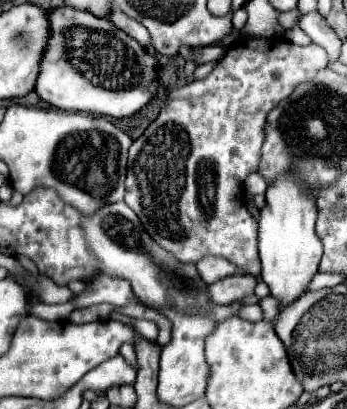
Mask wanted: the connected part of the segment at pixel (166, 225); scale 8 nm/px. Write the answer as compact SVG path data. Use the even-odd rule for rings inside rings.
M248 38L242 40L234 46L228 48L226 56L214 66L214 70L202 78L202 80L194 80L182 88L176 88L168 94L168 102L162 106L158 118L146 128L146 132L132 142L130 146L130 156L128 156L128 176L126 176L126 196L124 202L138 214L140 222L146 226L146 232L150 234L150 238L162 246L166 252L170 252L176 260L180 260L182 264L198 264L202 258L206 256L222 256L226 260L230 260L232 264L236 264L240 270L246 270L248 274L258 274L260 272L260 260L258 260L258 242L256 242L256 234L258 234L258 224L256 220L250 216L250 212L246 210L244 202L245 189L244 178L250 172L256 172L258 166L258 158L260 158L260 146L264 142L264 124L266 124L266 114L284 98L288 98L294 90L294 86L298 86L298 82L308 82L308 78L314 78L314 74L322 68L326 68L328 62L328 54L326 50L322 50L322 46L318 44L310 44L310 46L296 46L284 40L266 40L266 38Z

